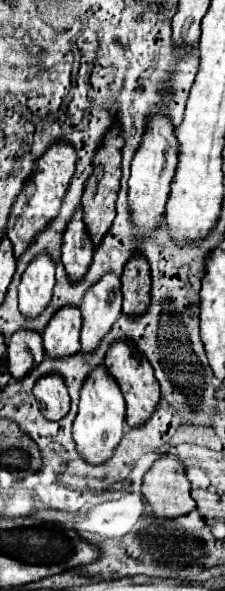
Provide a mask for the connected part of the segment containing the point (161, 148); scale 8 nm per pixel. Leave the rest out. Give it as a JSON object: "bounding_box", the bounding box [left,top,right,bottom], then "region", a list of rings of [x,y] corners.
{"bounding_box":[128,110,178,236],"region":[[[158,110],[146,122],[146,132],[134,154],[132,176],[128,180],[128,204],[132,210],[132,222],[138,226],[138,236],[146,236],[154,226],[158,226],[158,218],[164,214],[176,166],[178,166],[178,140],[174,134],[174,126],[170,118],[162,110]]]}

